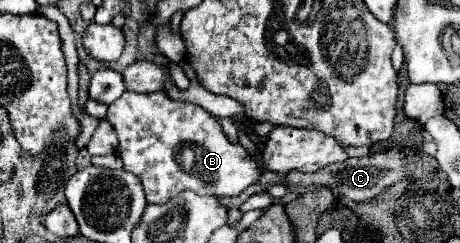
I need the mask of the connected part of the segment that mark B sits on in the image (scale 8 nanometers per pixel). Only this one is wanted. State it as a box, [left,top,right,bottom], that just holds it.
[107,92,267,204]

